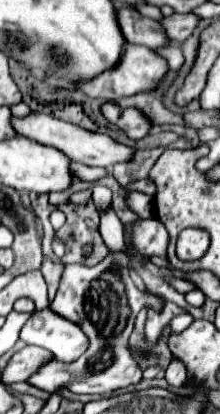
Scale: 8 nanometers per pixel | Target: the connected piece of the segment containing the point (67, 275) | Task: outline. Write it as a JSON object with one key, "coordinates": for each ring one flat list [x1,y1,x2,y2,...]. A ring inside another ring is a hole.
{"coordinates":[[113,253,105,257,95,267,85,265,65,265,61,283,49,307,55,313,73,321,91,335,91,367,107,367,107,371,99,371,99,379,95,383,119,383,119,387,91,387,91,395,103,395,109,391,125,389,141,381,141,367,127,351,127,341,133,331,133,321,141,309,153,307,155,311,163,309,165,299,157,295,149,295,139,291,129,277,129,255]]}

